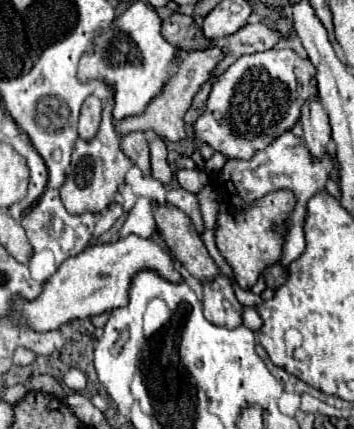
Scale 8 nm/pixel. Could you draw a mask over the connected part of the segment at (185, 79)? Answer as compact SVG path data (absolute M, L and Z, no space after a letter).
M212 46L212 48L204 50L204 52L200 52L200 50L188 52L188 54L180 60L178 72L170 78L170 82L166 84L166 88L162 90L162 94L156 96L156 98L148 104L146 112L140 114L140 116L130 116L130 118L124 118L124 120L116 122L116 124L114 124L116 132L118 132L120 136L126 136L126 132L148 132L148 130L154 130L158 136L162 136L162 138L166 138L166 140L170 140L170 142L182 140L182 136L184 136L184 120L182 120L182 118L184 118L186 110L190 108L194 94L196 94L196 92L200 90L200 86L208 80L210 72L212 72L214 66L220 62L220 58L222 58L222 50L220 50L218 46Z

